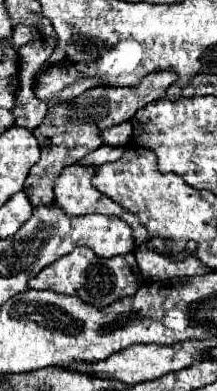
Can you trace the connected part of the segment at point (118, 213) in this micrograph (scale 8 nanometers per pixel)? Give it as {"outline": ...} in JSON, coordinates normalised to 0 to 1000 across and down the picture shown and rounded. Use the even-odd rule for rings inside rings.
{"outline":[[[369,419],[313,425],[313,435],[295,435],[295,445],[276,445],[276,455],[267,455],[258,476],[249,476],[249,517],[258,517],[258,527],[276,527],[276,532],[295,537],[295,547],[313,547],[313,552],[387,552],[387,547],[535,552],[535,558],[571,563],[571,568],[608,583],[627,629],[682,629],[691,639],[710,639],[710,645],[728,645],[728,650],[747,650],[747,655],[783,655],[783,650],[793,650],[783,619],[756,614],[756,609],[691,604],[691,593],[673,588],[673,578],[654,573],[654,563],[645,563],[627,547],[571,537],[571,532],[544,527],[525,512],[507,512],[498,501],[479,501],[470,491],[452,491],[452,486],[424,476],[424,465],[415,465],[415,460],[424,460],[424,445],[433,445],[433,430],[387,430],[387,425],[369,425]]]}

